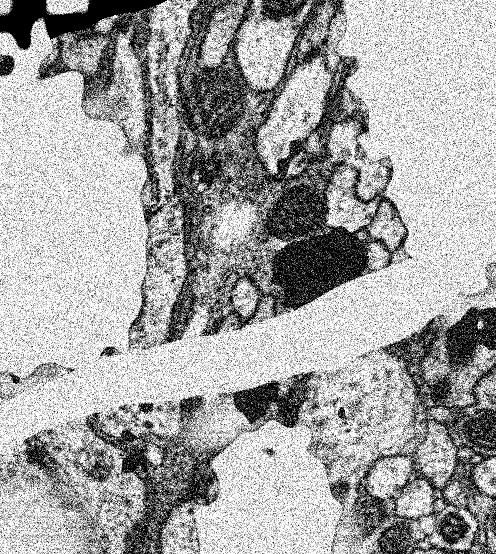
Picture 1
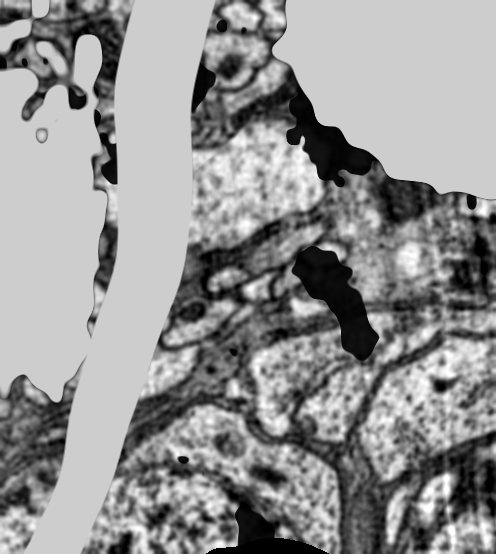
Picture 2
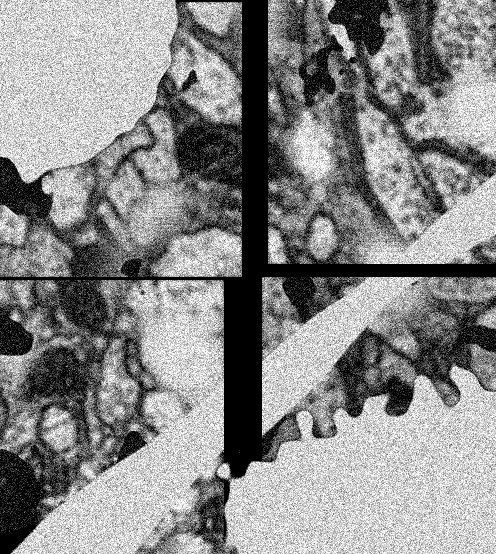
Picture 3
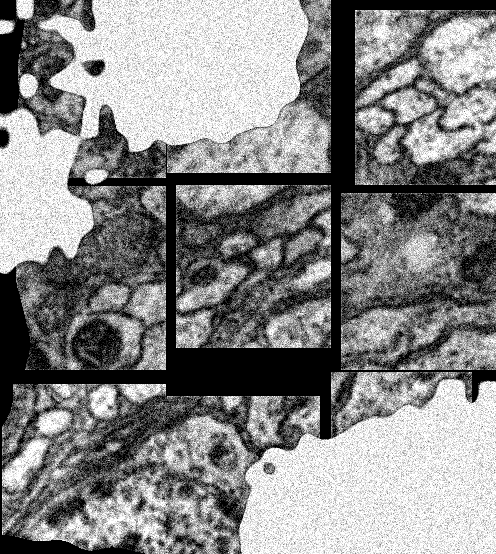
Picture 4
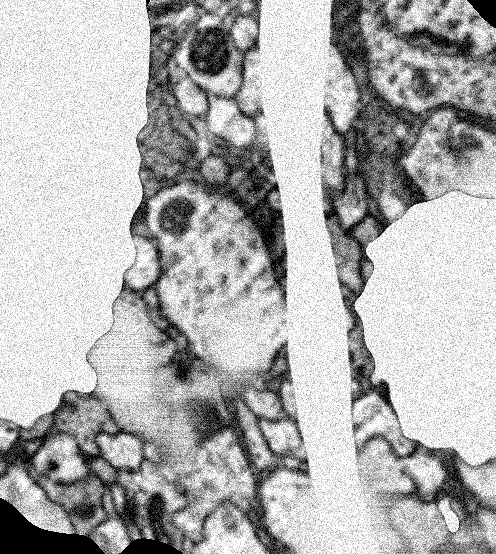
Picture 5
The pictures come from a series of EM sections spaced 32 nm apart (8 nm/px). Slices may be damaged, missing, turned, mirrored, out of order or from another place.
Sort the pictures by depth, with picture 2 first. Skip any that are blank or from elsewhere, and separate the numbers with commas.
2, 4, 1, 5, 3

